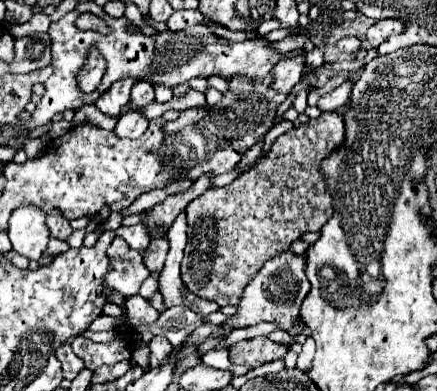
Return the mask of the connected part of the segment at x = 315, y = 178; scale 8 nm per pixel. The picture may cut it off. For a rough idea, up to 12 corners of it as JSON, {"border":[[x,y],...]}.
{"border":[[337,113],[187,209],[185,287],[237,305],[267,259],[321,231]]}

